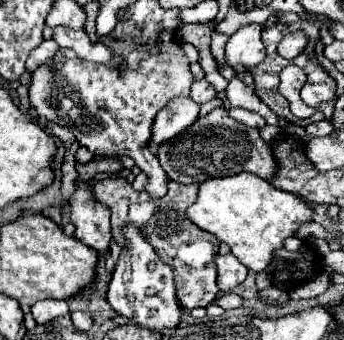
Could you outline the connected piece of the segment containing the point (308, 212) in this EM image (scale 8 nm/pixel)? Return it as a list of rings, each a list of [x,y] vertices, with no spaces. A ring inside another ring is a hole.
[[[250,172],[210,178],[198,186],[198,198],[186,208],[186,216],[200,230],[214,234],[228,244],[232,254],[250,270],[262,272],[272,262],[274,250],[282,248],[284,238],[296,234],[298,226],[312,222],[312,208],[296,194],[274,188],[268,180]]]

